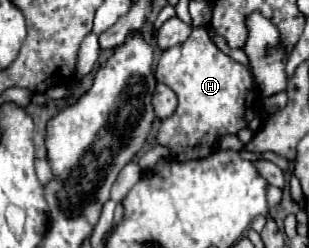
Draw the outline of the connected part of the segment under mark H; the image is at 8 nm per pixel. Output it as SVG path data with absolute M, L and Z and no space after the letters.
M205 27L193 29L185 43L161 55L155 69L155 79L171 87L179 101L175 113L161 121L157 143L169 149L169 159L181 163L213 153L219 139L225 135L237 135L249 125L249 117L257 115L259 111L251 71L221 53L209 39Z

